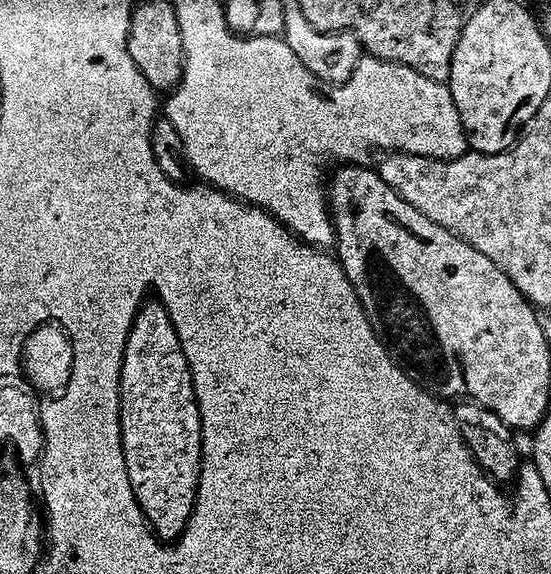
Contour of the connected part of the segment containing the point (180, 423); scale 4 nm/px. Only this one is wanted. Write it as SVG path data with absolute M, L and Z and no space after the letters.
M141 310L135 315L125 342L119 375L119 425L123 435L125 470L129 474L129 482L135 485L136 500L145 501L147 524L156 536L174 542L185 530L195 509L201 466L201 418L185 350L181 350L181 338L177 338L177 330L169 314L162 310L147 311Z

